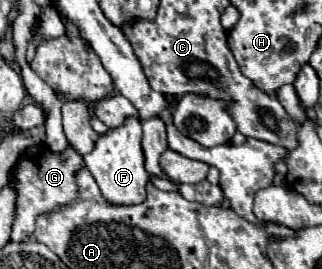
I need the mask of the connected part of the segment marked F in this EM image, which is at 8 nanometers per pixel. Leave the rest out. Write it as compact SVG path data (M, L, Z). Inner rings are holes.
M128 118L124 126L102 134L94 150L84 154L86 168L100 186L102 196L114 206L132 206L132 204L142 204L146 200L146 182L150 176L144 170L144 154L140 138L142 138L140 120Z

